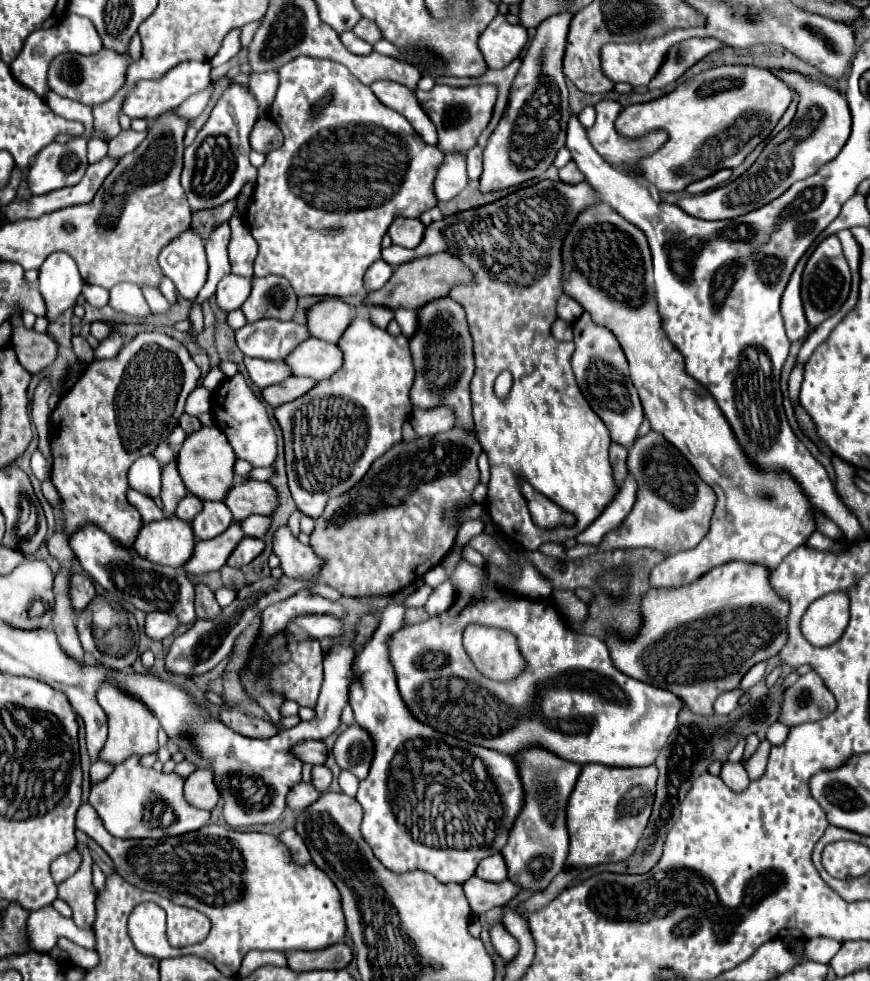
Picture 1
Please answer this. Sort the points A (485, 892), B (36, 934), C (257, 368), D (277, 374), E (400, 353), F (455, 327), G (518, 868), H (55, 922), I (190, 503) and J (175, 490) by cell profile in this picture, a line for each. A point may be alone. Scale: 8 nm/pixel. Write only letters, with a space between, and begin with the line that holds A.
A
B H
C D
E
F
G
I
J

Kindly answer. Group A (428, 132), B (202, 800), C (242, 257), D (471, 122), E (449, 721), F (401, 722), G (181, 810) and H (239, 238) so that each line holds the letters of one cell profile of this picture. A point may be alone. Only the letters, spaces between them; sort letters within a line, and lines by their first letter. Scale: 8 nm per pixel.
A
B
C H
D
E
F
G

